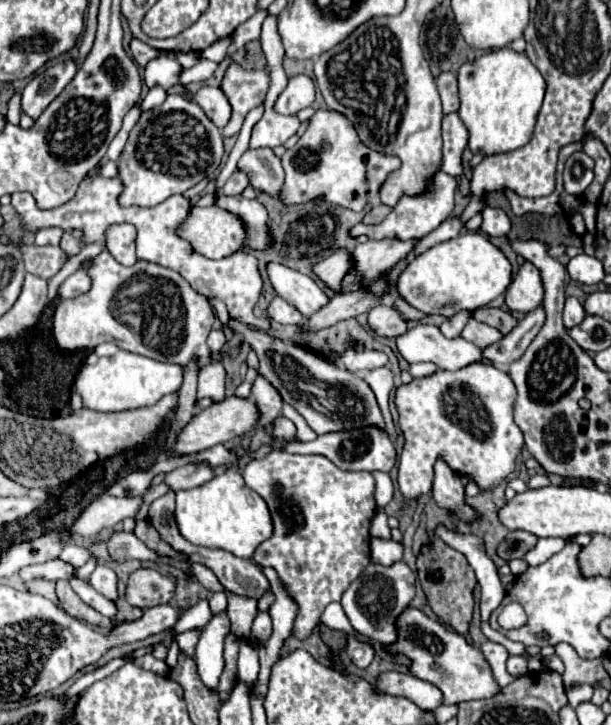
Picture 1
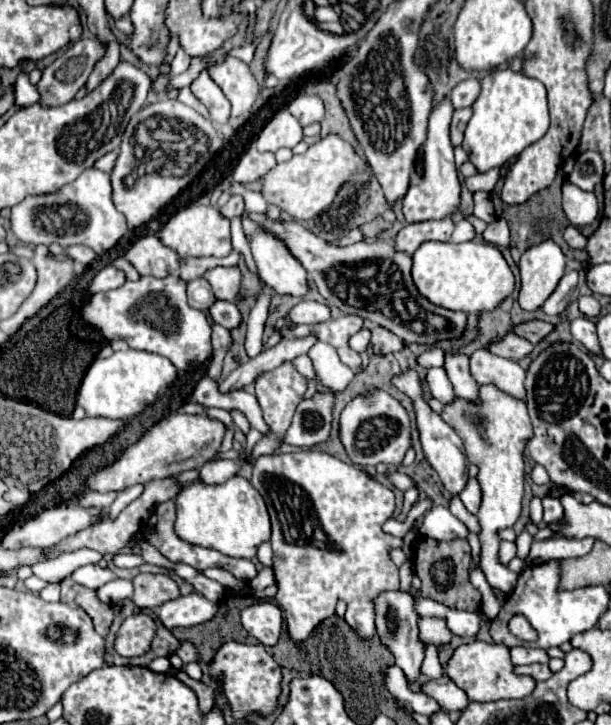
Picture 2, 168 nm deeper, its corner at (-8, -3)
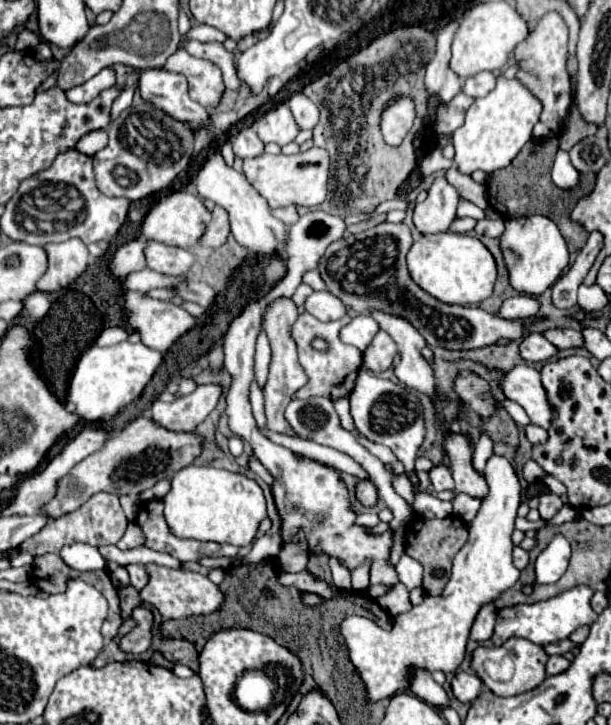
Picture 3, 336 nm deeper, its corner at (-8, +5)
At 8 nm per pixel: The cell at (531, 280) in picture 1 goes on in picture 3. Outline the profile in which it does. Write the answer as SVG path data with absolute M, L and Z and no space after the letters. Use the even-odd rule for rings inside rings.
M520 216L504 220L504 234L500 236L500 252L504 258L504 266L508 270L510 286L516 292L538 296L546 288L550 288L560 272L568 266L568 248L558 230L558 226L546 216Z

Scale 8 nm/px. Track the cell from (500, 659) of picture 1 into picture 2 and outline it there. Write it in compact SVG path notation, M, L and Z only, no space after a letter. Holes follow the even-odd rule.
M524 646L510 648L510 658L512 658L512 664L532 664L532 662L546 664L548 662L546 650L540 650L540 648L524 648Z

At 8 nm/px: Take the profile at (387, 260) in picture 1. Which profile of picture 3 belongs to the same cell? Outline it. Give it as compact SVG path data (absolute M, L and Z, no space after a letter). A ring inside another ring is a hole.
M436 178L428 190L428 198L414 208L414 226L418 232L446 232L456 218L458 190L444 178Z

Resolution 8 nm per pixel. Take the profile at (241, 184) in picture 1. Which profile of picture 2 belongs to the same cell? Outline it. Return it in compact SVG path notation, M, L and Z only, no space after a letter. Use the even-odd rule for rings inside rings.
M232 194L230 200L226 202L226 206L220 208L220 212L222 212L226 218L242 216L242 214L244 214L244 198L242 198L240 194Z

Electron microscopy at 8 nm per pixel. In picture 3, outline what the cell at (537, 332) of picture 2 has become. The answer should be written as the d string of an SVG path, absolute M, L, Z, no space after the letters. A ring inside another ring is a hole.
M556 328L556 330L548 330L544 336L554 346L558 346L558 348L580 348L580 346L584 346L584 336L578 330L562 330L562 328Z

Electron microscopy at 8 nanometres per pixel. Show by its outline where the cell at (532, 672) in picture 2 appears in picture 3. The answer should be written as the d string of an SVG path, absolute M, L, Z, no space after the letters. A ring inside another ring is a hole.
M550 656L548 664L546 664L546 672L548 674L562 674L564 670L568 670L570 662L564 656Z

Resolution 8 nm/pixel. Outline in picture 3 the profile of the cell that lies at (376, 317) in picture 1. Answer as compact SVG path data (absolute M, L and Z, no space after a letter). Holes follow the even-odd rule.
M380 330L364 352L364 368L370 372L384 372L392 366L396 354L398 350L394 340L384 330Z

